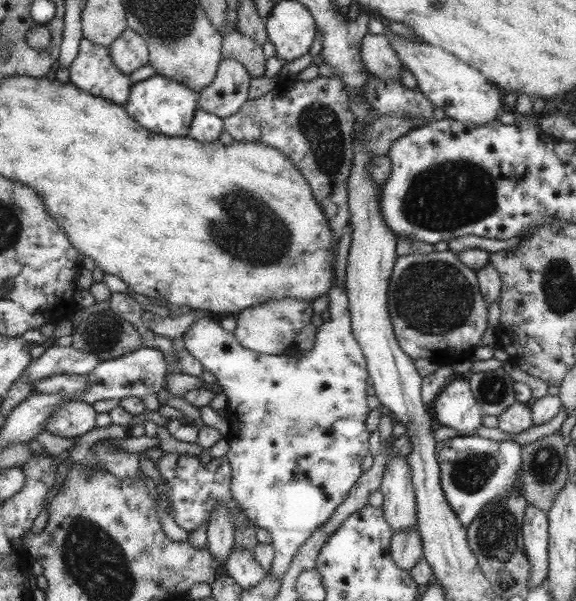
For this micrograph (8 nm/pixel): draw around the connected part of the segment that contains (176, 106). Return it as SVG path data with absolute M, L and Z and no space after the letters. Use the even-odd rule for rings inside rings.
M155 73L152 77L132 85L127 102L122 106L126 109L128 116L150 131L165 136L188 137L192 116L198 109L198 93L172 78Z

